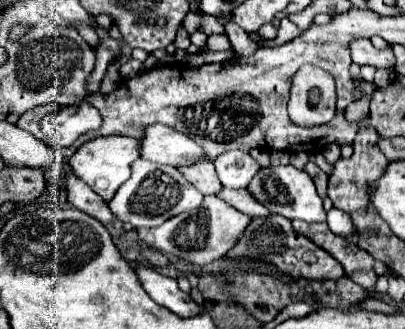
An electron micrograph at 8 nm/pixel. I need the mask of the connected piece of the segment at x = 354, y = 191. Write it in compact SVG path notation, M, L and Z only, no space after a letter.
M368 118L360 120L360 132L354 140L354 154L350 158L340 158L334 164L334 170L330 174L328 180L328 196L334 202L334 208L342 208L348 214L354 214L356 210L366 210L368 208L368 184L376 181L384 170L388 168L388 158L384 158L384 154L378 150L376 142L378 142L378 134L376 130L370 126Z

